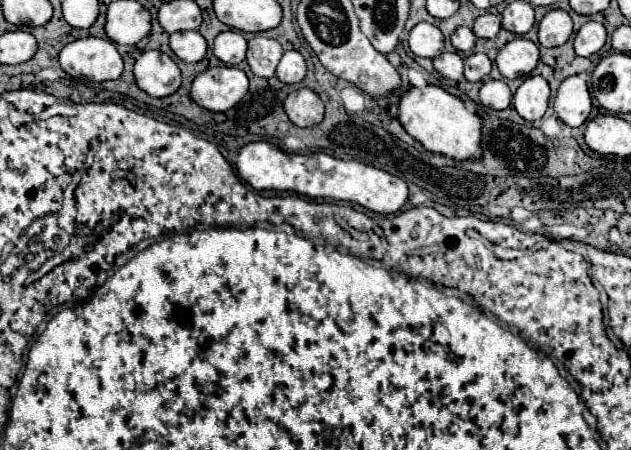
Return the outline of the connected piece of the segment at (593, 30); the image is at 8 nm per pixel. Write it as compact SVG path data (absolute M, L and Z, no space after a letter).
M589 21L575 35L575 53L581 57L589 57L597 53L605 45L605 41L607 41L605 27L597 21Z

